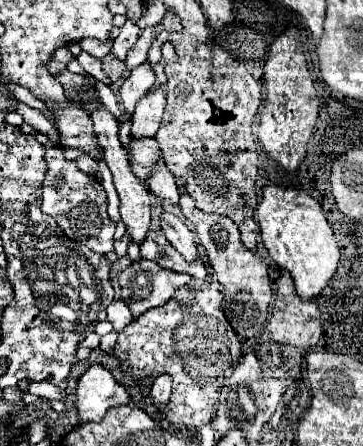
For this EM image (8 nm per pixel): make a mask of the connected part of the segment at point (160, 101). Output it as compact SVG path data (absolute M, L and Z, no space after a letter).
M161 85L153 91L147 91L139 101L131 117L131 135L133 137L153 137L159 129L161 115L165 109L167 85Z

